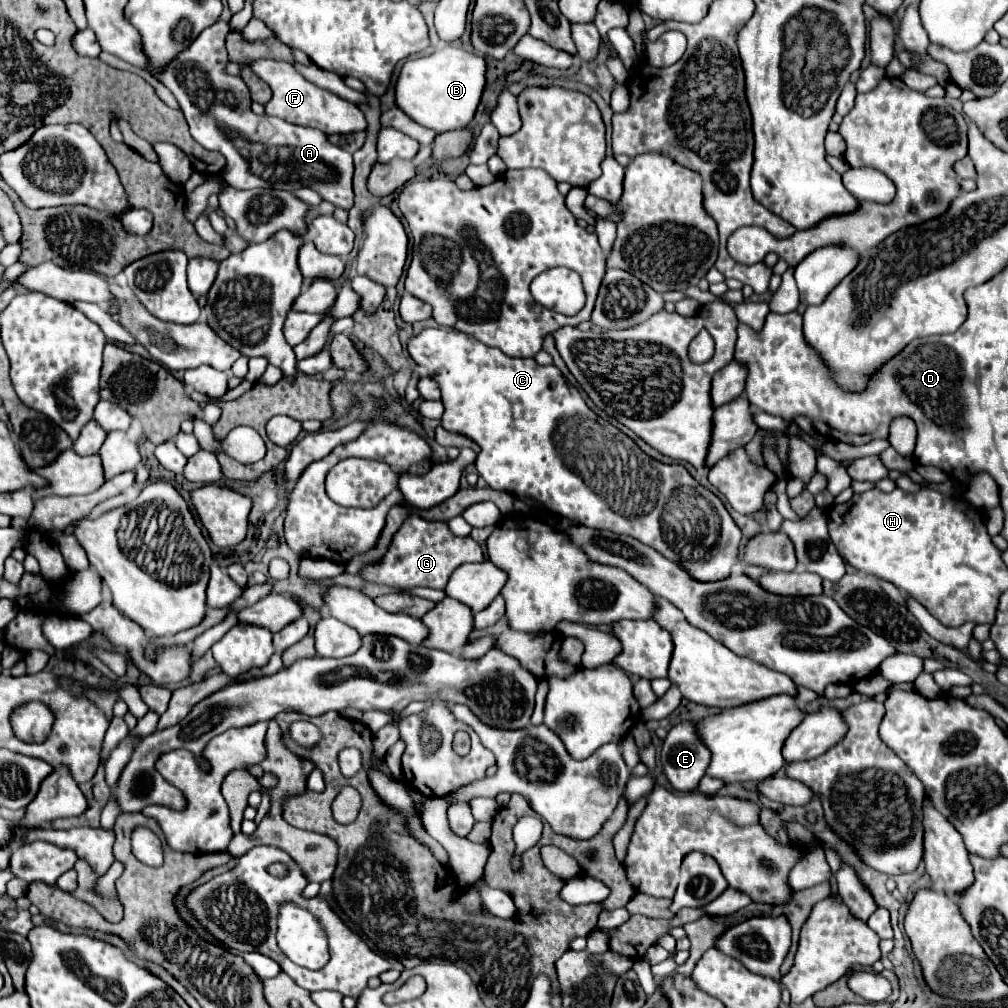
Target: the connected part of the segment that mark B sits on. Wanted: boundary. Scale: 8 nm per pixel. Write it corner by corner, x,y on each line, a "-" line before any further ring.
444,46
430,56
408,60
396,84
396,104
412,120
436,132
460,130
470,124
486,86
486,58
462,48

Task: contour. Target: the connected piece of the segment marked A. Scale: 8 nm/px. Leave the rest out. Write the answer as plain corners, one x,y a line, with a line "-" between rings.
218,20
202,30
172,62
156,70
154,78
176,96
190,126
190,136
206,150
220,152
226,158
222,176
232,188
276,188
292,192
304,186
306,176
306,186
314,188
326,202
350,210
354,204
352,154
332,146
324,132
316,132
316,128
300,128
280,118
256,116
250,110
250,90
244,80
226,72
228,52
224,40
228,32
228,22

